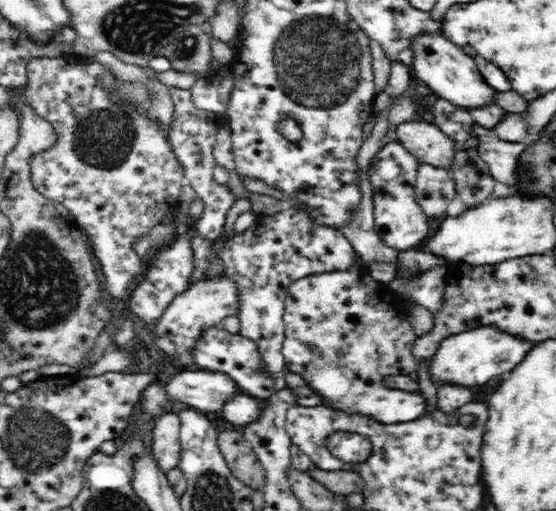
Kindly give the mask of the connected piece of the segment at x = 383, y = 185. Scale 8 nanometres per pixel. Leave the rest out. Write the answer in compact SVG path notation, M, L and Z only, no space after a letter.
M399 141L383 146L371 161L374 226L378 236L393 250L415 251L429 237L426 217L414 198L414 183L420 161Z

